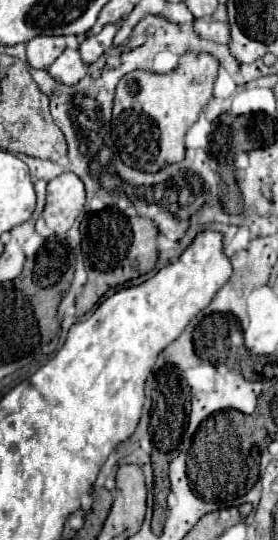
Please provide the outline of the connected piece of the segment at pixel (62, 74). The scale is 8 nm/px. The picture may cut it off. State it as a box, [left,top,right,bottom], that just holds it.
[47,49,87,85]

